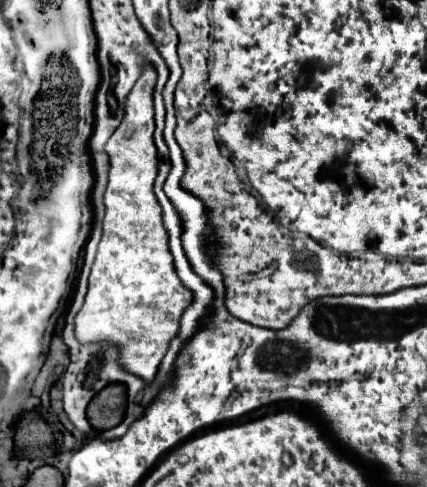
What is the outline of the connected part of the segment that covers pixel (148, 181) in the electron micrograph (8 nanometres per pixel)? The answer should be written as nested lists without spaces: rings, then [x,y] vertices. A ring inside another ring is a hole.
[[[146,64],[134,88],[130,90],[124,106],[124,118],[116,132],[110,136],[106,144],[106,154],[110,158],[110,178],[108,188],[104,194],[104,234],[98,244],[98,254],[92,264],[88,294],[84,300],[82,310],[74,318],[74,334],[80,344],[94,344],[94,342],[108,342],[118,350],[120,366],[142,378],[150,384],[156,378],[158,366],[168,352],[170,340],[180,330],[180,316],[192,304],[192,292],[180,282],[174,258],[168,246],[168,232],[162,222],[162,208],[154,196],[154,180],[158,174],[158,150],[154,146],[154,84],[156,84],[156,70],[154,66]]]

